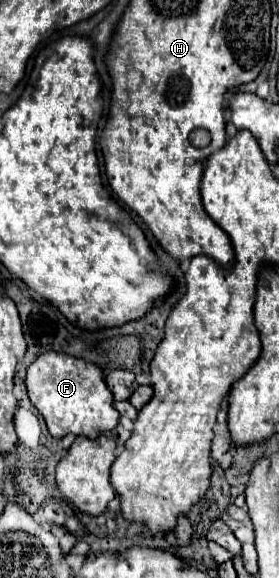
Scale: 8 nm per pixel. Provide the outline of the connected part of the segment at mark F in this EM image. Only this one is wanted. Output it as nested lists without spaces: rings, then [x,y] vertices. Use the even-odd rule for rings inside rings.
[[[47,351],[29,365],[25,385],[31,405],[41,413],[55,439],[69,433],[97,439],[101,433],[109,433],[117,427],[119,413],[113,407],[113,393],[105,385],[103,369],[85,359]]]

